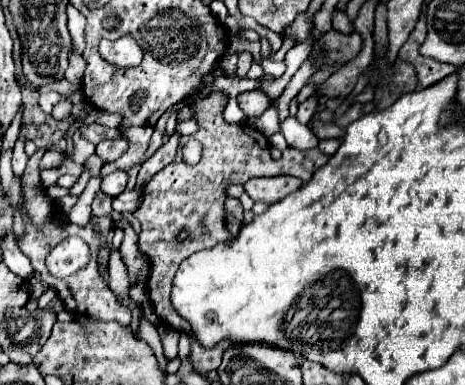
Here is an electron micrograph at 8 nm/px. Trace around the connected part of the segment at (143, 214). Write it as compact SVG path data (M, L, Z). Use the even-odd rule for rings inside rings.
M211 93L209 97L197 101L193 107L197 111L195 119L201 129L193 137L181 137L179 151L175 161L171 161L165 169L151 177L145 185L143 203L133 213L141 223L139 249L147 255L151 263L151 275L147 279L149 301L157 317L163 317L167 323L175 325L181 331L191 331L189 323L175 311L171 305L171 281L175 271L183 259L201 249L211 249L219 243L231 243L233 235L225 227L225 197L227 187L233 183L247 183L253 177L277 177L277 175L293 175L303 183L311 179L311 175L323 167L329 157L319 149L285 149L281 159L271 159L267 137L257 131L253 125L231 125L223 121L223 109L227 103L225 93ZM189 139L197 139L203 143L203 155L197 165L187 165L183 161L183 145ZM187 231L187 239L179 239L179 233Z

